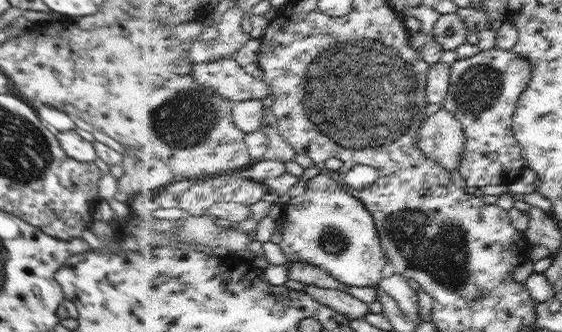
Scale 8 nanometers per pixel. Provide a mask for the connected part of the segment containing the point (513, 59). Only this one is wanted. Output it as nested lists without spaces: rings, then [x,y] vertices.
[[[493,48],[488,50],[482,50],[479,55],[472,57],[471,59],[458,59],[453,65],[453,73],[451,78],[450,92],[447,96],[445,108],[461,122],[463,122],[466,133],[468,134],[468,144],[466,145],[464,151],[464,158],[462,159],[462,166],[460,167],[460,173],[463,175],[463,178],[466,179],[466,189],[469,193],[475,194],[476,196],[483,195],[503,195],[503,193],[510,193],[513,184],[516,184],[523,176],[524,172],[528,168],[528,159],[526,158],[525,148],[521,145],[521,142],[518,140],[515,131],[514,118],[515,113],[519,107],[522,96],[525,92],[528,91],[529,84],[532,83],[534,67],[531,60],[528,60],[525,56],[522,56],[517,50],[506,50]]]

